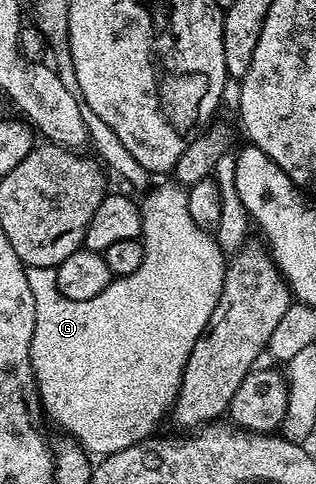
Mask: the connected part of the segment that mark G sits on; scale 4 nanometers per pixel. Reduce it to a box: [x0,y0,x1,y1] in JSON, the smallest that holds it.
[28,182,226,458]

